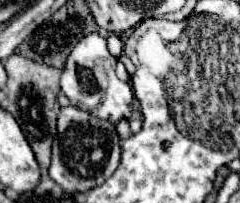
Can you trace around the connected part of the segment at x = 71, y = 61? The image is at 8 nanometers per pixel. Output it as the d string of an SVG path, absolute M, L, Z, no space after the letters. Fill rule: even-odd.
M91 33L87 37L83 37L75 49L71 51L71 55L65 61L65 69L61 75L61 91L69 97L69 103L87 111L89 115L95 115L99 119L105 119L113 125L117 125L121 119L129 119L131 117L131 103L133 103L133 91L131 85L121 81L115 75L115 63L117 59L109 53L107 43L101 35Z

